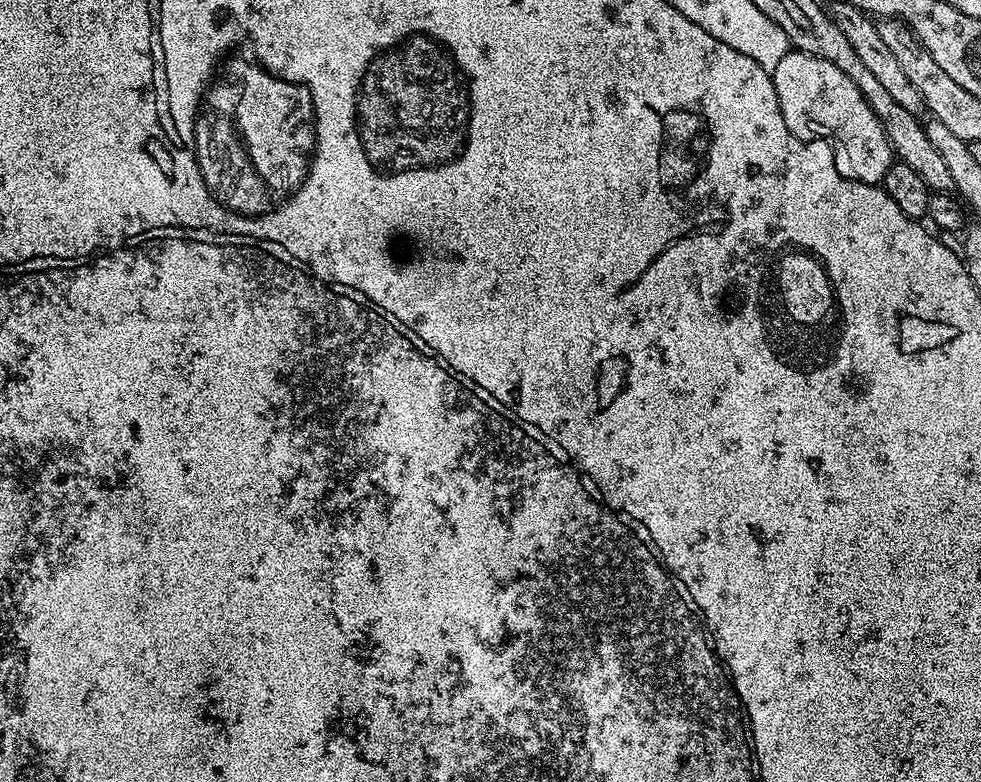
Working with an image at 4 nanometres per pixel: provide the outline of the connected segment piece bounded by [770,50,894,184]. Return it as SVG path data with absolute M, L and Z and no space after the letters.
M789 50L770 75L774 94L778 94L782 118L792 136L827 140L834 153L834 166L844 180L857 180L863 184L883 181L886 170L890 170L894 163L886 130L870 102L866 102L862 90L858 90L858 86L854 86L854 82L850 82L834 62Z

